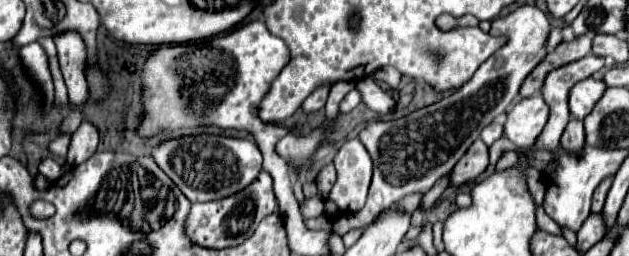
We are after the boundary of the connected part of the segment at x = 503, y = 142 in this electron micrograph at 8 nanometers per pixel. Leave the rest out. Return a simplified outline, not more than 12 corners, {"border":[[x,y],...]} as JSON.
{"border":[[498,138],[490,148],[490,166],[494,168],[504,150],[520,150],[508,138]]}

